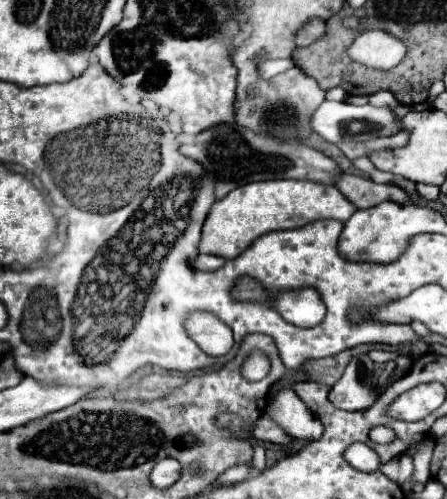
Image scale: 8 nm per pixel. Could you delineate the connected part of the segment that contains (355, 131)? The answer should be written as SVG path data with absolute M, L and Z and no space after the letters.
M325 100L317 112L313 114L313 118L309 120L311 130L321 134L327 142L367 142L371 138L377 136L391 136L395 132L395 124L393 118L399 116L403 118L407 112L411 112L411 106L397 106L397 108L375 108L375 106L351 106L345 102L329 102Z

